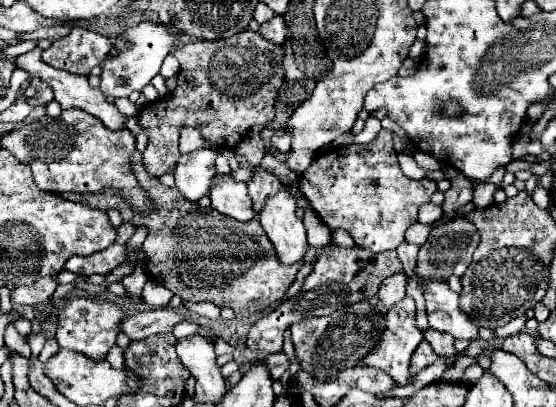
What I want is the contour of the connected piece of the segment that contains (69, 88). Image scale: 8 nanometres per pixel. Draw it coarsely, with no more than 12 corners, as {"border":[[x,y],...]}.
{"border":[[36,47],[16,67],[54,89],[62,109],[82,109],[108,129],[124,131],[116,109],[88,77],[54,69]]}

